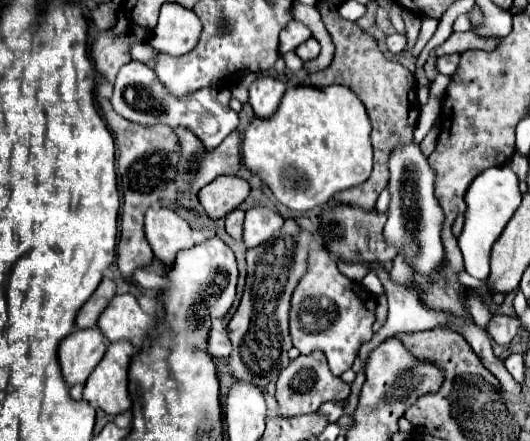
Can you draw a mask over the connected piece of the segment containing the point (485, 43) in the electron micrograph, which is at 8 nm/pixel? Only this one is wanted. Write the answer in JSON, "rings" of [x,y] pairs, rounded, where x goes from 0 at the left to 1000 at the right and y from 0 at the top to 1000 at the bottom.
{"rings":[[[894,70],[879,75],[853,75],[830,107],[823,107],[823,125],[838,129],[845,120],[875,120],[887,111],[913,111],[932,116],[943,98],[943,84],[906,84]]]}

